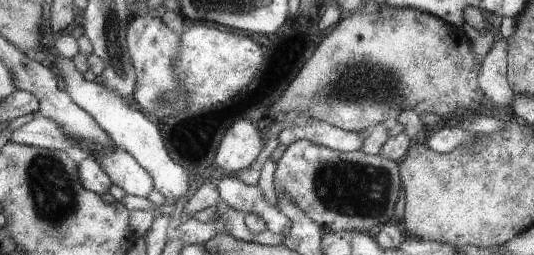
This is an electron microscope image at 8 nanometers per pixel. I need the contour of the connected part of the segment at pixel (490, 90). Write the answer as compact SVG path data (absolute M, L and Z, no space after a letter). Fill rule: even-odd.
M500 37L498 41L493 41L484 58L481 59L481 68L477 82L479 88L489 105L500 107L500 109L511 109L513 93L506 84L506 49L508 42Z

